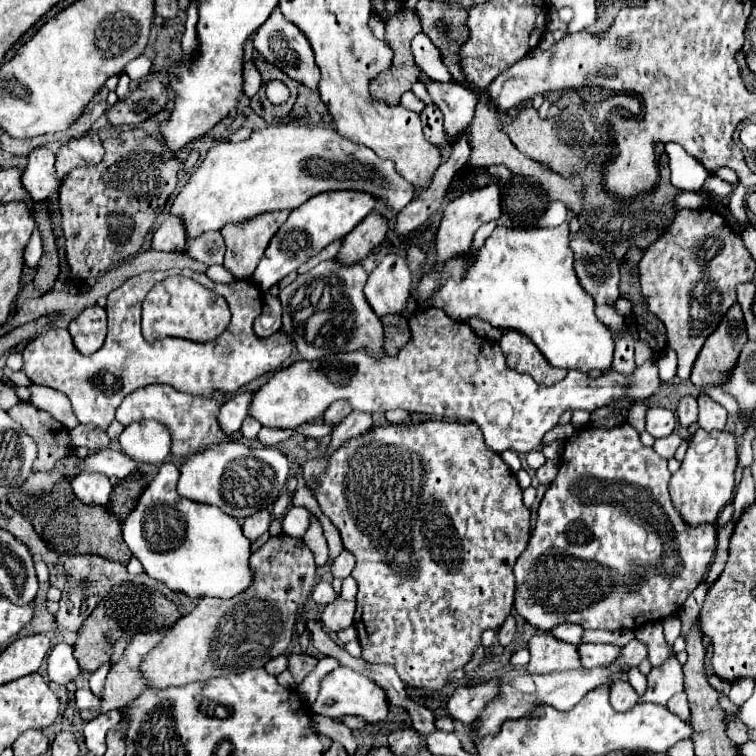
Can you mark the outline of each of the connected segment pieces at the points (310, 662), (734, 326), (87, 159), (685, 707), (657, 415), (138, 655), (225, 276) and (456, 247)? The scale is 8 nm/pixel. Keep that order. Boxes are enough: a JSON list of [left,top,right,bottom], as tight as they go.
[[289,653,317,683],[691,303,747,390],[57,133,103,177],[667,693,689,719],[647,407,677,439],[80,629,167,722],[207,265,237,283],[437,185,501,257]]

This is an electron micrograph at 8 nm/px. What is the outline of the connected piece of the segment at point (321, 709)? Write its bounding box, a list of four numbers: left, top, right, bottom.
[311,667,389,723]

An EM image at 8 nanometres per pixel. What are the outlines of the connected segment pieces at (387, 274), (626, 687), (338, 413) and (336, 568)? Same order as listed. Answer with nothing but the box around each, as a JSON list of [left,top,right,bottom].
[[365,253,413,315],[611,681,639,711],[325,401,351,427],[331,549,355,579]]

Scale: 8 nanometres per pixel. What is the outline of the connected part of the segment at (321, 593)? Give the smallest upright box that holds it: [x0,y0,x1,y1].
[313,581,337,603]

